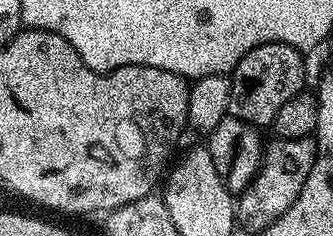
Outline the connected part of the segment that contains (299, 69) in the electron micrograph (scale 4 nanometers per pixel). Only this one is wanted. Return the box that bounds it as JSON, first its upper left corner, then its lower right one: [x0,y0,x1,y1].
[229,43,305,128]

